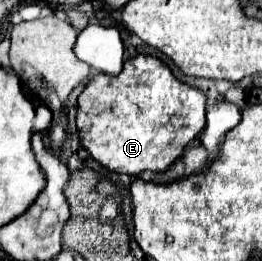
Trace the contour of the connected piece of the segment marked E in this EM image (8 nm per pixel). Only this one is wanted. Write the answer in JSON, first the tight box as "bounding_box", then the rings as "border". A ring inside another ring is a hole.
{"bounding_box":[77,55,205,175],"border":[[[151,55],[125,61],[119,75],[95,75],[77,105],[81,145],[109,171],[125,175],[165,171],[205,127],[205,95],[177,81],[165,63]]]}

